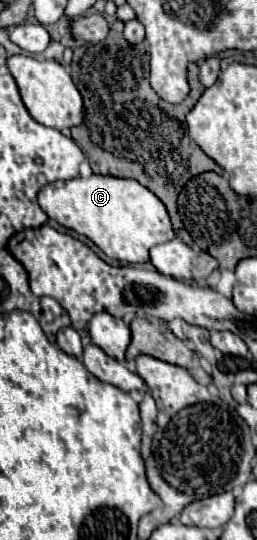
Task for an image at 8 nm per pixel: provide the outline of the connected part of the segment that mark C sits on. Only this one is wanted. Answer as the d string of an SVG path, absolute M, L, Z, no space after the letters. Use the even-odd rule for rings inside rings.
M91 174L89 178L57 180L39 192L39 204L49 218L91 238L107 256L123 262L143 264L149 260L149 248L175 238L163 202L131 178Z

